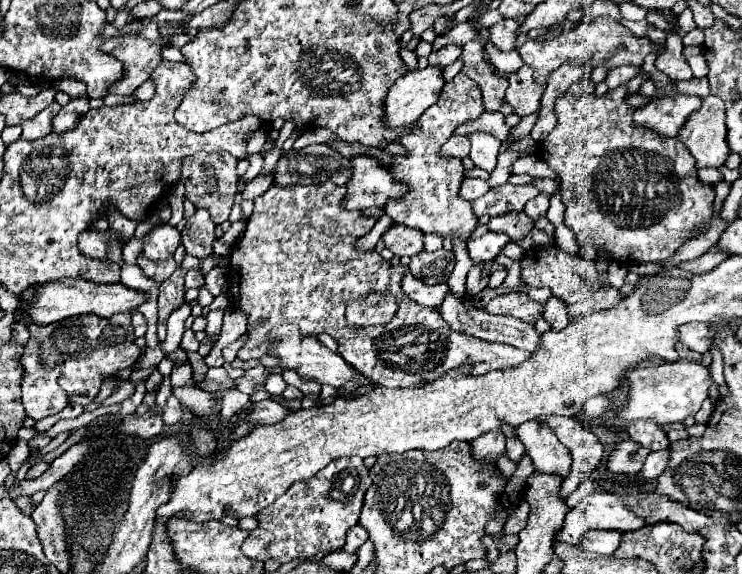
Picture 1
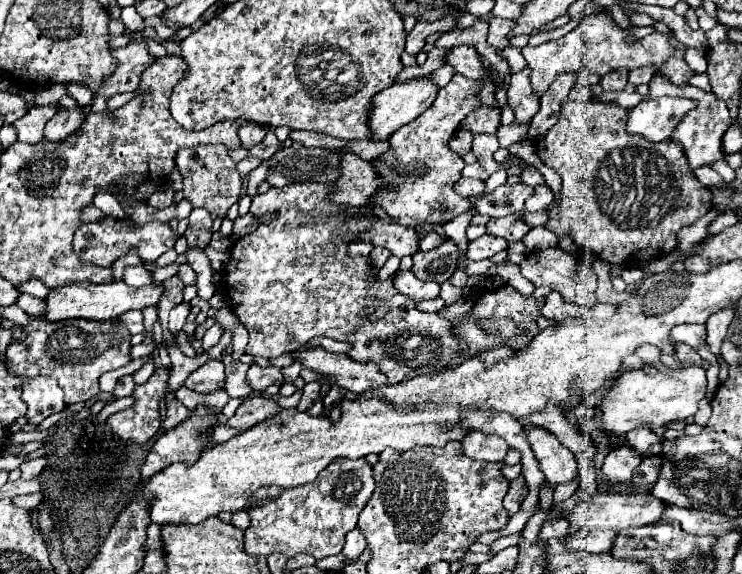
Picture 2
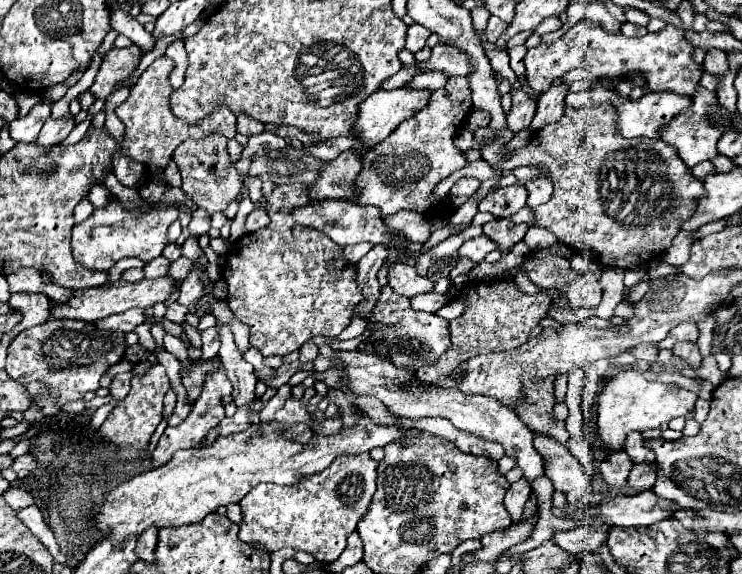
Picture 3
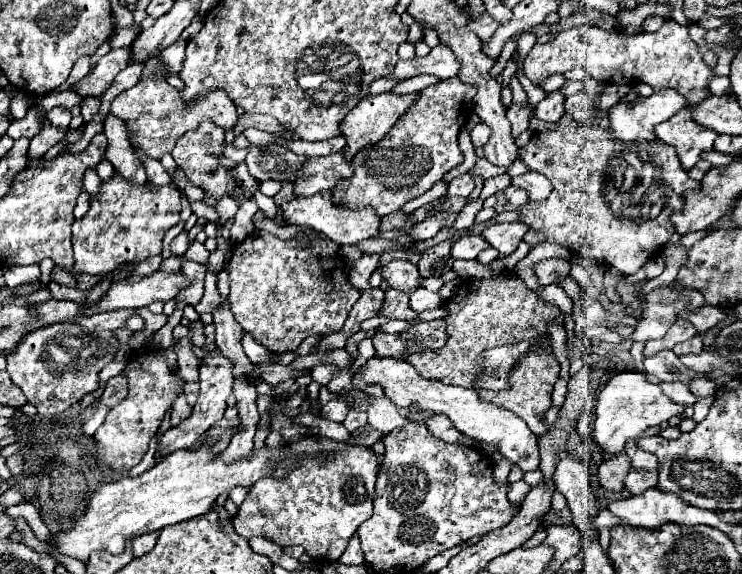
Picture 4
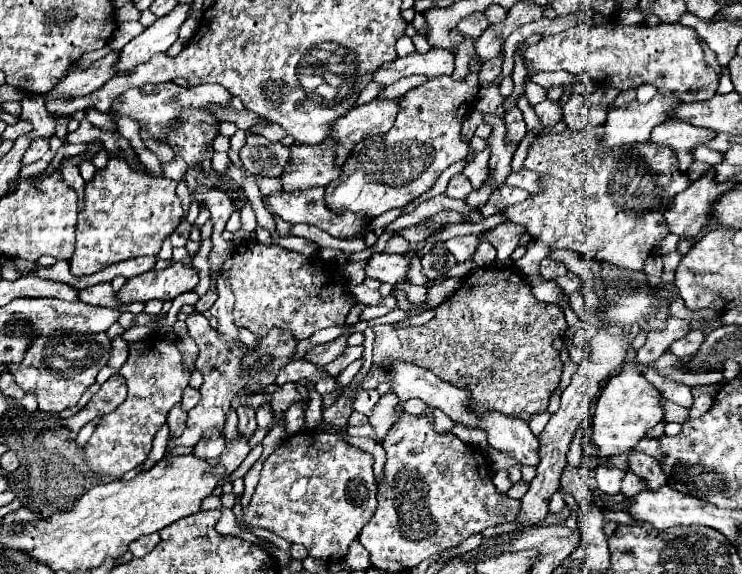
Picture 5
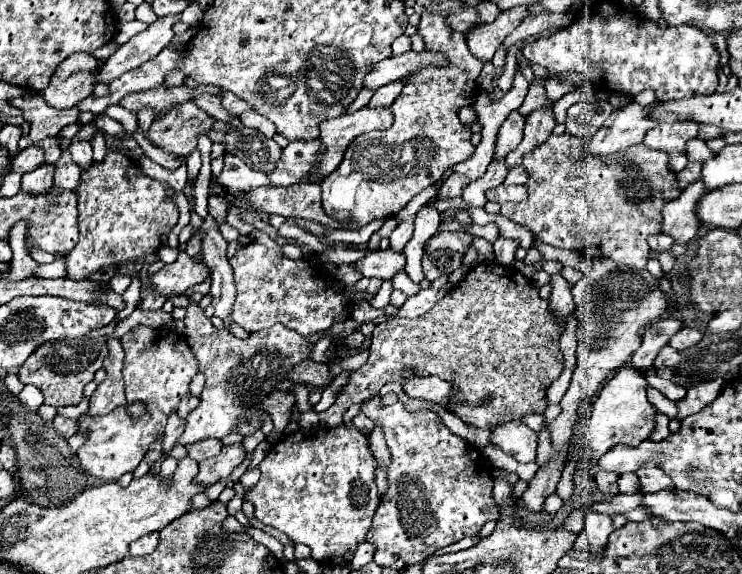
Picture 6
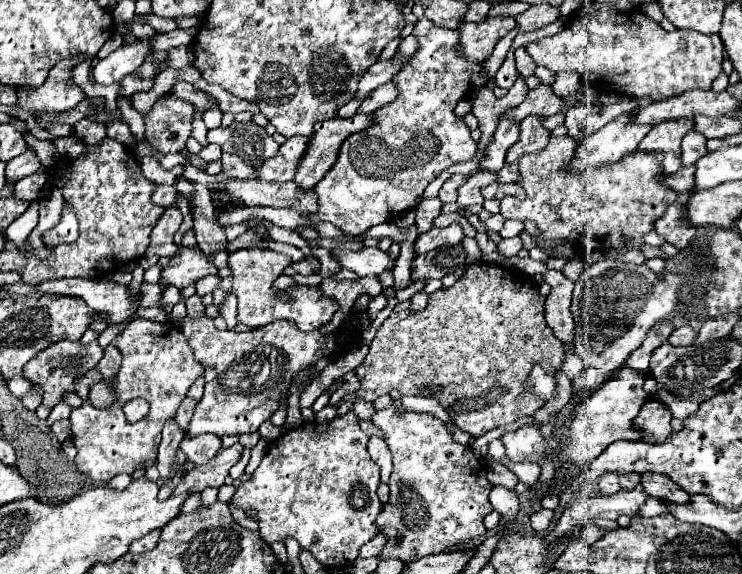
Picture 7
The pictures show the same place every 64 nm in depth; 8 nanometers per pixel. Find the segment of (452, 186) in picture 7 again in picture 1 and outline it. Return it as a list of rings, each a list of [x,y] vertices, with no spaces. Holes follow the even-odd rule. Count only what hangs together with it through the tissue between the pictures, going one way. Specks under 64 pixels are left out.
[[[464,178],[462,180],[462,186],[460,186],[460,196],[464,200],[476,200],[480,196],[484,196],[486,192],[490,190],[488,182],[486,180],[480,180],[480,178]]]

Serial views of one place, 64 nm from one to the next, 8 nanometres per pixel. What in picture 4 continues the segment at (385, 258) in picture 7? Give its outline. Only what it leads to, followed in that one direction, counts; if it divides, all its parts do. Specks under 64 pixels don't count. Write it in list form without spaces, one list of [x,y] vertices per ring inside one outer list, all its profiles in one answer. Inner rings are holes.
[[[392,260],[384,266],[378,266],[378,272],[382,274],[382,280],[390,284],[390,288],[404,292],[418,288],[418,268],[410,260]]]

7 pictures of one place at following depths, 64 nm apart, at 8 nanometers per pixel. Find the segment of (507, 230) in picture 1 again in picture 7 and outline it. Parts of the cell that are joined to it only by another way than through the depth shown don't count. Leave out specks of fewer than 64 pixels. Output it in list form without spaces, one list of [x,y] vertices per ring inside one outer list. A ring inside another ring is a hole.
[[[518,236],[508,238],[508,240],[502,240],[498,244],[498,250],[500,250],[502,256],[516,256],[522,250],[522,240]]]

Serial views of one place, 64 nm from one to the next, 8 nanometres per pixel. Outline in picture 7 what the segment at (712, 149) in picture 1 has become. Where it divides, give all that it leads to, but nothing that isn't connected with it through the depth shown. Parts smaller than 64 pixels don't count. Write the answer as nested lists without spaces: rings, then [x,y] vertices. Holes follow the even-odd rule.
[[[678,118],[678,122],[660,122],[642,138],[638,150],[664,154],[662,166],[666,174],[672,174],[680,170],[680,142],[690,128],[694,128],[692,118]]]

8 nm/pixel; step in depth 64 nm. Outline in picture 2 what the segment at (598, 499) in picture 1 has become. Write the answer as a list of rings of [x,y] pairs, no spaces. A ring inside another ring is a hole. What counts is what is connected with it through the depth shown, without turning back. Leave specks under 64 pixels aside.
[[[594,494],[588,502],[578,502],[574,512],[568,516],[570,534],[580,528],[610,528],[610,530],[626,530],[634,526],[644,526],[658,522],[666,510],[666,502],[652,494]]]

